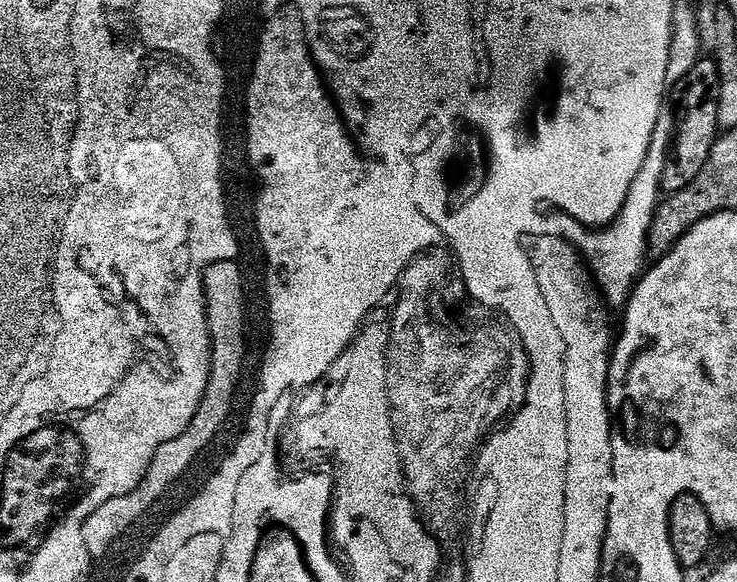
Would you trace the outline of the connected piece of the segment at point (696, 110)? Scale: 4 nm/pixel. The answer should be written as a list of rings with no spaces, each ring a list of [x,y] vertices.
[[[701,58],[694,70],[686,74],[683,82],[675,85],[676,101],[670,104],[674,113],[674,135],[666,168],[662,170],[660,179],[660,187],[665,193],[682,191],[690,186],[690,182],[694,182],[694,178],[698,178],[698,174],[702,174],[702,166],[706,166],[710,158],[716,137],[721,135],[720,77],[715,59]]]

